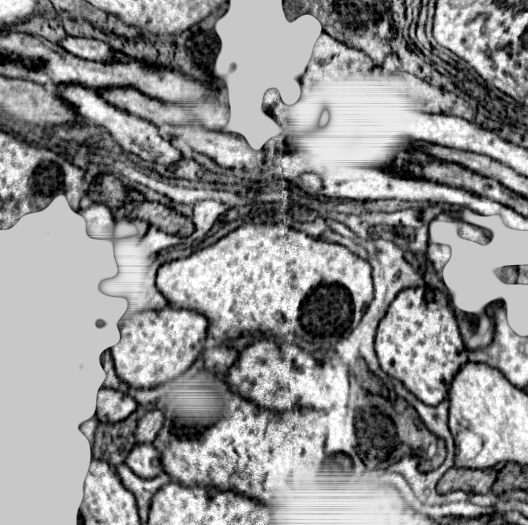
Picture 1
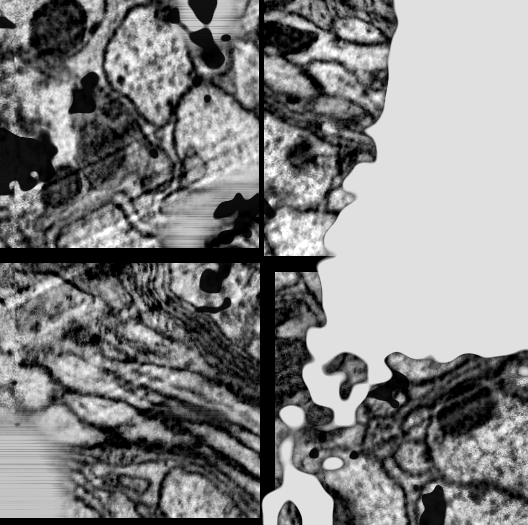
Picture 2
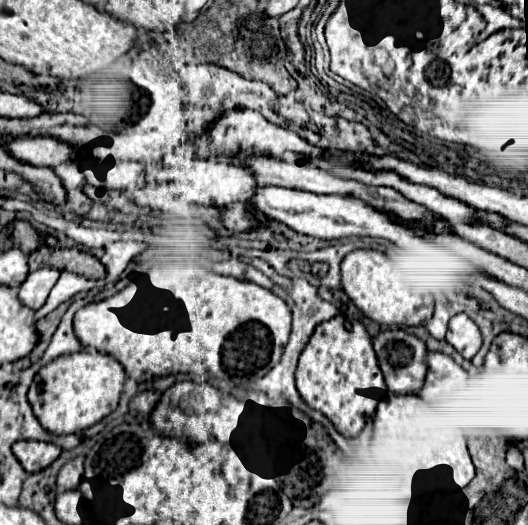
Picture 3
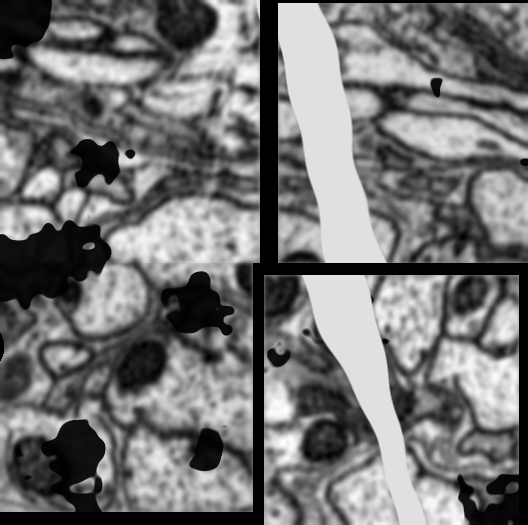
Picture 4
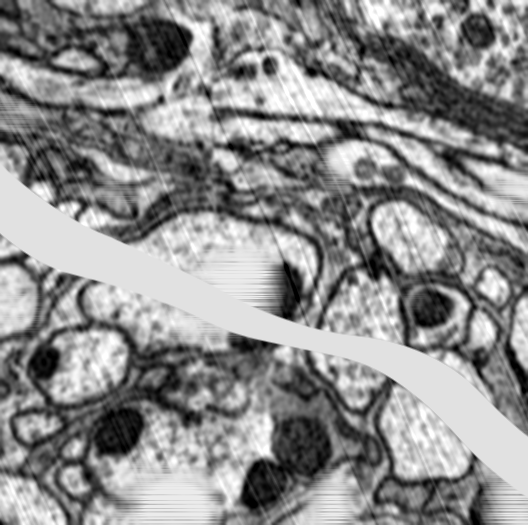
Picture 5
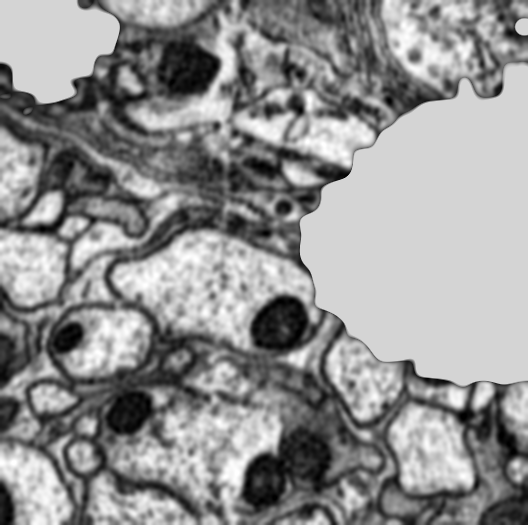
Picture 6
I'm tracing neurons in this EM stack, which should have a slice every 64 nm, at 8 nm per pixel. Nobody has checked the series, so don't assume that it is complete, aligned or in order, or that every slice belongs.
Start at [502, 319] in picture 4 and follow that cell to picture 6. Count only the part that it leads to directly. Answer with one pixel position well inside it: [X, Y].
[486, 390]

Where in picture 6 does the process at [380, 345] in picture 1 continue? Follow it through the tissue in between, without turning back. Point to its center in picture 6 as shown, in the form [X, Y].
[366, 366]

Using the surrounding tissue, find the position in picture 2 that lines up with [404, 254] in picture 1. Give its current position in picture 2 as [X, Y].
[134, 506]

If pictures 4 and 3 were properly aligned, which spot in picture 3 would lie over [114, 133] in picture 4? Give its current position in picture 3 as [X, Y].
[78, 211]

